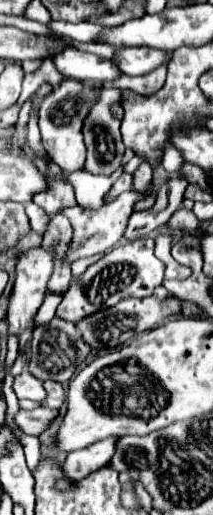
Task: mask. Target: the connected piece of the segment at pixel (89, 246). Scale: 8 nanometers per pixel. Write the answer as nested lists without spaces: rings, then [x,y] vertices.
[[[152,186],[146,190],[146,192],[136,192],[136,190],[128,190],[128,192],[122,192],[112,204],[108,206],[102,206],[98,212],[94,210],[88,210],[80,206],[72,206],[72,208],[64,208],[61,214],[64,214],[74,228],[74,242],[70,245],[70,252],[68,252],[68,260],[74,262],[82,256],[92,256],[92,254],[98,254],[98,252],[106,252],[110,248],[114,248],[122,236],[124,236],[124,230],[128,226],[128,218],[132,216],[134,212],[134,204],[146,196],[150,196],[154,190]]]

